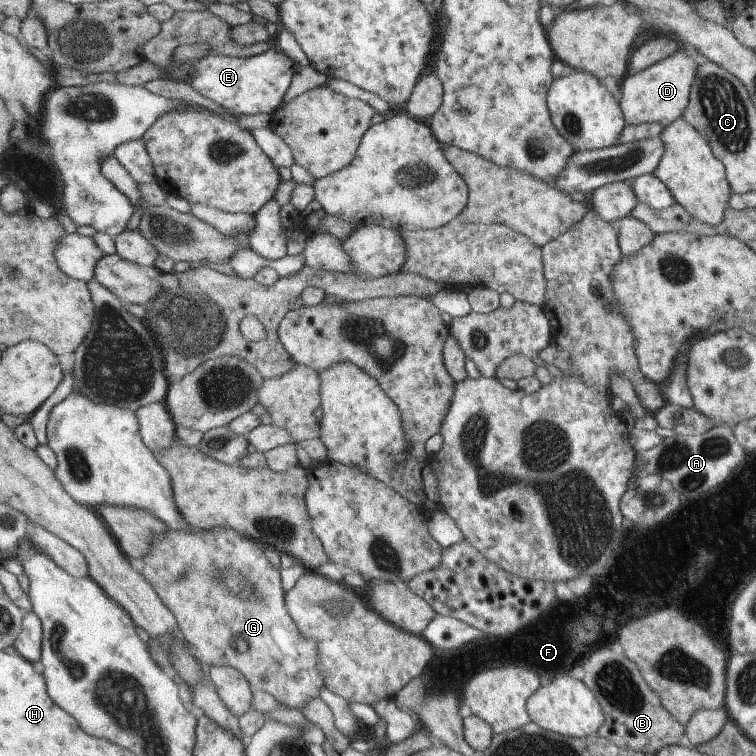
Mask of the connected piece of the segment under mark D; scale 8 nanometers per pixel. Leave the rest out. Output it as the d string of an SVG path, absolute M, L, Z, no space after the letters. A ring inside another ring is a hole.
M681 46L667 58L658 60L635 74L627 75L619 84L619 104L626 124L659 123L664 127L679 118L687 106L691 83L698 69L695 62L697 54L695 48Z

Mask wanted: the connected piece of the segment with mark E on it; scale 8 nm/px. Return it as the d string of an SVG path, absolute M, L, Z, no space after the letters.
M271 47L263 54L248 57L229 55L197 59L190 66L188 82L201 95L235 114L273 114L291 88L296 65L283 51Z

